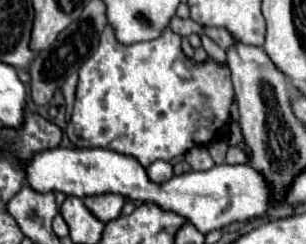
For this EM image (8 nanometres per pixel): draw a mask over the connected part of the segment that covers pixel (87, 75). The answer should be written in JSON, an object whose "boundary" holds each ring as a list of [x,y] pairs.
{"boundary":[[[106,26],[96,52],[80,66],[74,110],[66,134],[76,148],[106,148],[134,156],[140,164],[144,164],[144,168],[148,168],[156,160],[170,162],[174,156],[186,154],[194,146],[224,138],[232,100],[234,90],[230,70],[214,64],[212,60],[202,66],[188,60],[180,48],[180,36],[172,30],[164,30],[158,40],[122,46],[114,38],[114,30]]]}

